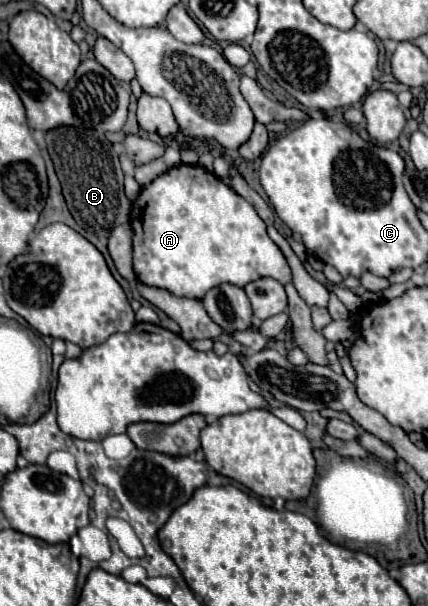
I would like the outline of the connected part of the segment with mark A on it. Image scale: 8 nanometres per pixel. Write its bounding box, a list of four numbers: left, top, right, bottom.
[131,163,291,299]

